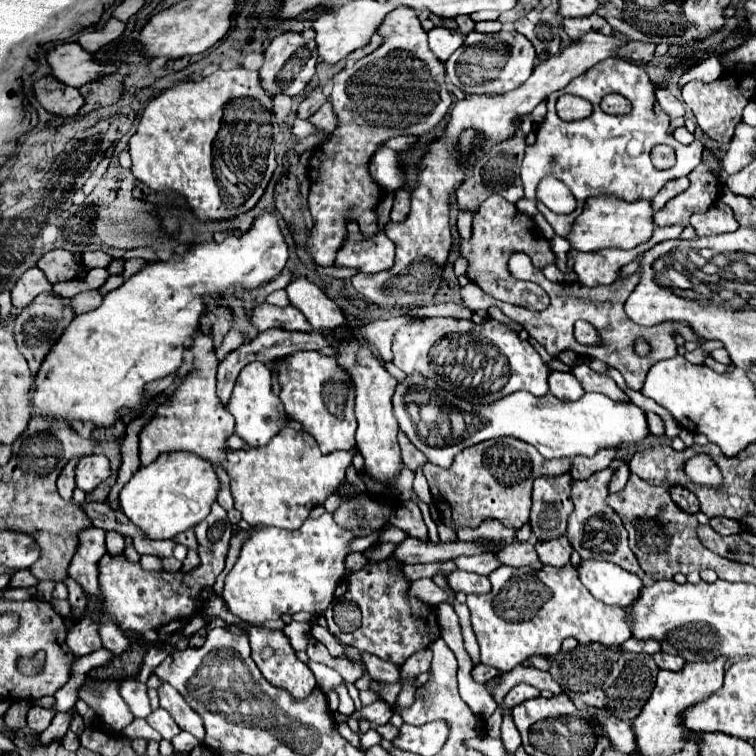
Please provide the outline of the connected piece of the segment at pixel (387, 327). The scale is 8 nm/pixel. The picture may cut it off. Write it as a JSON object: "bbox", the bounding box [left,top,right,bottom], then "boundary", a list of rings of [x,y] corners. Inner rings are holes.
{"bbox":[361,315,417,361],"boundary":[[[401,315],[401,317],[393,317],[387,321],[373,321],[367,327],[361,329],[361,335],[379,351],[379,357],[383,361],[391,361],[391,339],[393,333],[407,323],[417,321],[417,317],[409,317],[409,315]]]}

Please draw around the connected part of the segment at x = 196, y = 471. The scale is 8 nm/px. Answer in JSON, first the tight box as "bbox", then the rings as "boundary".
{"bbox":[119,453,221,539],"boundary":[[[161,453],[151,465],[141,467],[121,489],[119,505],[123,513],[151,539],[171,539],[195,527],[209,515],[221,489],[215,467],[195,453]]]}

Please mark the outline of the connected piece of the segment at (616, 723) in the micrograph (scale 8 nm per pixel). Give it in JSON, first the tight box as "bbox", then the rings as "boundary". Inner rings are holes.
{"bbox":[599,717,635,753],"boundary":[[[599,717],[599,723],[603,725],[603,731],[611,739],[613,747],[617,747],[621,753],[635,751],[635,733],[631,733],[631,723],[619,721],[617,717],[609,717],[609,719]]]}

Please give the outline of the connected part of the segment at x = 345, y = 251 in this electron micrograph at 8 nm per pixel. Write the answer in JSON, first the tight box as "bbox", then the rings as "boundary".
{"bbox":[337,220,395,273],"boundary":[[[351,220],[346,225],[348,237],[341,251],[337,253],[337,267],[363,265],[363,273],[381,273],[393,267],[395,243],[381,229],[375,237],[365,239],[359,233],[358,223]]]}

